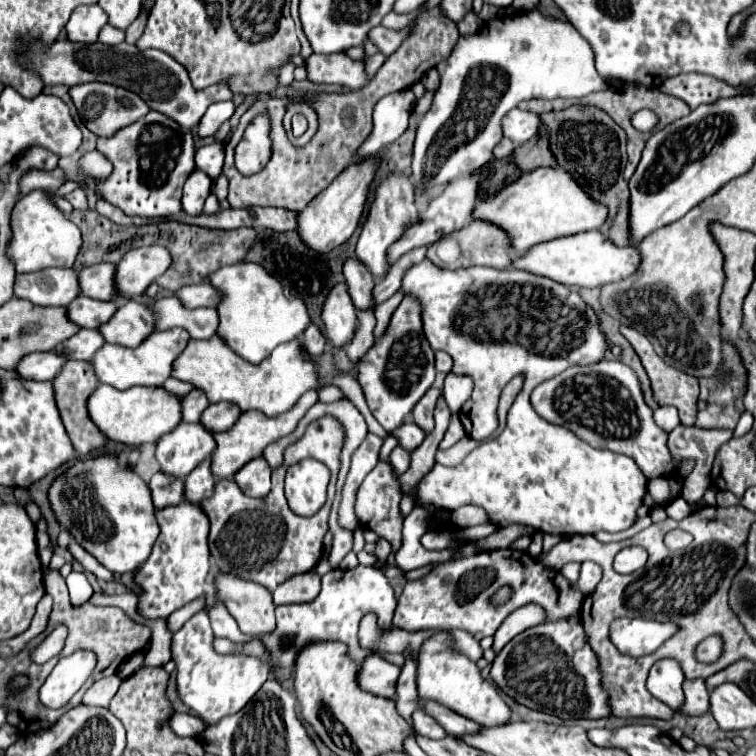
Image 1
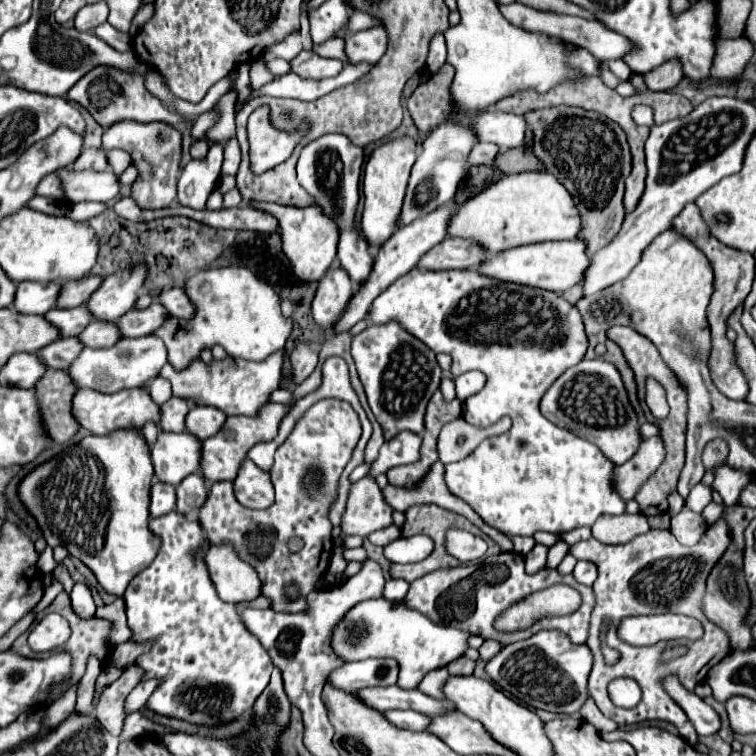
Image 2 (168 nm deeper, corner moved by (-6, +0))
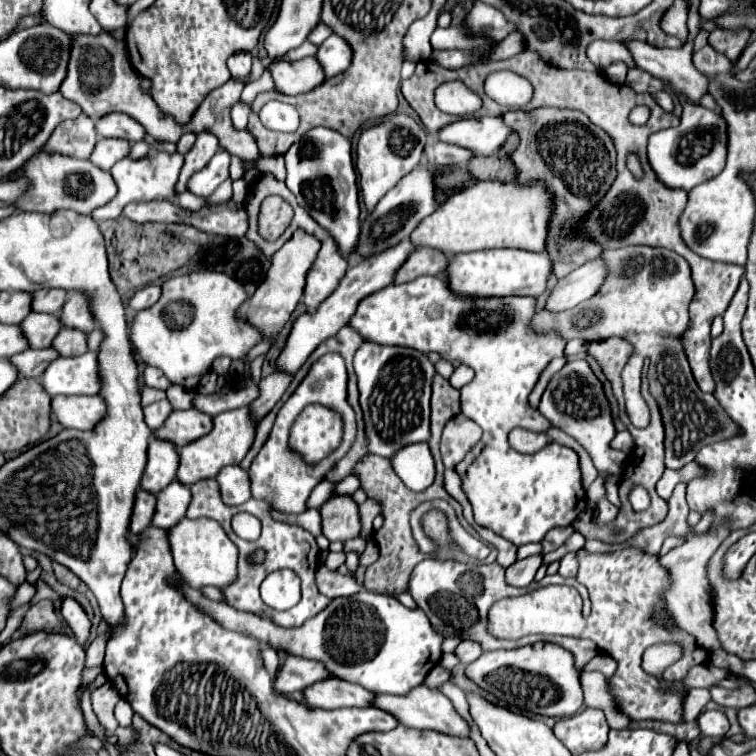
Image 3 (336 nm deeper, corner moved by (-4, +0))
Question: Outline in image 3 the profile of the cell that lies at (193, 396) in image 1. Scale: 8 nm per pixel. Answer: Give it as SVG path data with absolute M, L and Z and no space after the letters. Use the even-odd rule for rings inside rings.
M167 399L143 407L143 415L145 415L145 423L147 423L147 427L151 427L153 431L159 429L171 411L173 411L173 409L171 409L171 405L169 405Z

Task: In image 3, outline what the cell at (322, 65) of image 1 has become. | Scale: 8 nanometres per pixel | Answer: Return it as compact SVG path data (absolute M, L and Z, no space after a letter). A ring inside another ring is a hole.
M305 57L293 63L287 61L269 63L267 71L271 71L271 77L275 81L275 91L285 95L307 93L325 81L323 67L317 63L315 57Z

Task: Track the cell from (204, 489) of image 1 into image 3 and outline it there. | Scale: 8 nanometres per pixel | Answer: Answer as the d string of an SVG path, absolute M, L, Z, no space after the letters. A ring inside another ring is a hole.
M171 481L163 491L157 493L157 505L151 525L159 529L171 529L185 517L189 503L191 503L191 491L179 481Z

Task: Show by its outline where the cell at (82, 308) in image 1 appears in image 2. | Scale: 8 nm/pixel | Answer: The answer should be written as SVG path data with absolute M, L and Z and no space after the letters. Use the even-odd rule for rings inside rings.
M75 307L75 309L51 309L45 313L45 319L49 319L49 323L53 323L59 331L61 337L71 337L71 335L79 335L89 321L93 321L93 317L87 313L87 307Z

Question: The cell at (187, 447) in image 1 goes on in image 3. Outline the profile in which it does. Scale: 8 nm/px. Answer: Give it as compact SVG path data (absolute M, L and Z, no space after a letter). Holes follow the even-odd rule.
M151 439L149 449L147 449L147 465L141 477L141 487L143 491L149 493L159 493L167 483L175 479L179 467L179 457L175 447L171 447L169 441L161 439Z

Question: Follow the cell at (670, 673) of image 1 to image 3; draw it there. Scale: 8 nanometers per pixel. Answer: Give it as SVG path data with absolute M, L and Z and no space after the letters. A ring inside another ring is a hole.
M705 711L701 717L699 717L699 729L701 729L701 735L709 735L709 737L723 737L727 731L729 731L729 721L725 717L725 713L721 711Z

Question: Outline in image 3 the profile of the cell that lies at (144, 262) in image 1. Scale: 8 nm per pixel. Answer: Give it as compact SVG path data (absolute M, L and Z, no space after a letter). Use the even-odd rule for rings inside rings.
M83 293L67 295L67 301L61 309L59 321L63 323L63 327L79 329L83 333L89 333L95 329L95 323L91 319L91 311L89 311L89 301Z

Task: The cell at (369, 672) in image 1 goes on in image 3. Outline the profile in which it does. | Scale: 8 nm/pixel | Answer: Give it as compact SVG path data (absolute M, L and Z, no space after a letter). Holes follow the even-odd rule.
M287 655L287 659L281 663L275 675L273 687L279 693L293 693L293 691L303 691L315 681L327 679L327 677L333 677L333 675L323 667L323 663Z

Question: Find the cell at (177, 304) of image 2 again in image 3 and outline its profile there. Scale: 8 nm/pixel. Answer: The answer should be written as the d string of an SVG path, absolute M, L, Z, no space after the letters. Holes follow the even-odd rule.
M149 285L149 287L143 287L143 289L135 291L135 295L129 299L127 309L131 309L131 311L141 311L141 309L147 309L147 307L151 307L151 305L159 299L159 293L161 293L161 287L159 287L159 285Z

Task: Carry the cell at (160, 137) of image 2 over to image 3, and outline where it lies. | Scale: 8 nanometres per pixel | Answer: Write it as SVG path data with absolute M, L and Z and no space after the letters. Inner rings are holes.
M109 113L95 121L95 129L101 137L117 137L127 141L143 141L145 129L125 113Z

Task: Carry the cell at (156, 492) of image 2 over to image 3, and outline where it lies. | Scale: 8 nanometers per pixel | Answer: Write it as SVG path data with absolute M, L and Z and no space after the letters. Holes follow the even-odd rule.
M139 489L135 491L135 509L131 513L131 533L141 533L149 527L155 513L155 495Z

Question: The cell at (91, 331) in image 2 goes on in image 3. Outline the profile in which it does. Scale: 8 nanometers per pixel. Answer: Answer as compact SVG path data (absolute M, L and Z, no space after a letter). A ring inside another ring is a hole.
M61 329L59 335L53 339L51 347L61 355L61 357L77 357L87 351L85 345L85 333L75 331L75 329Z

